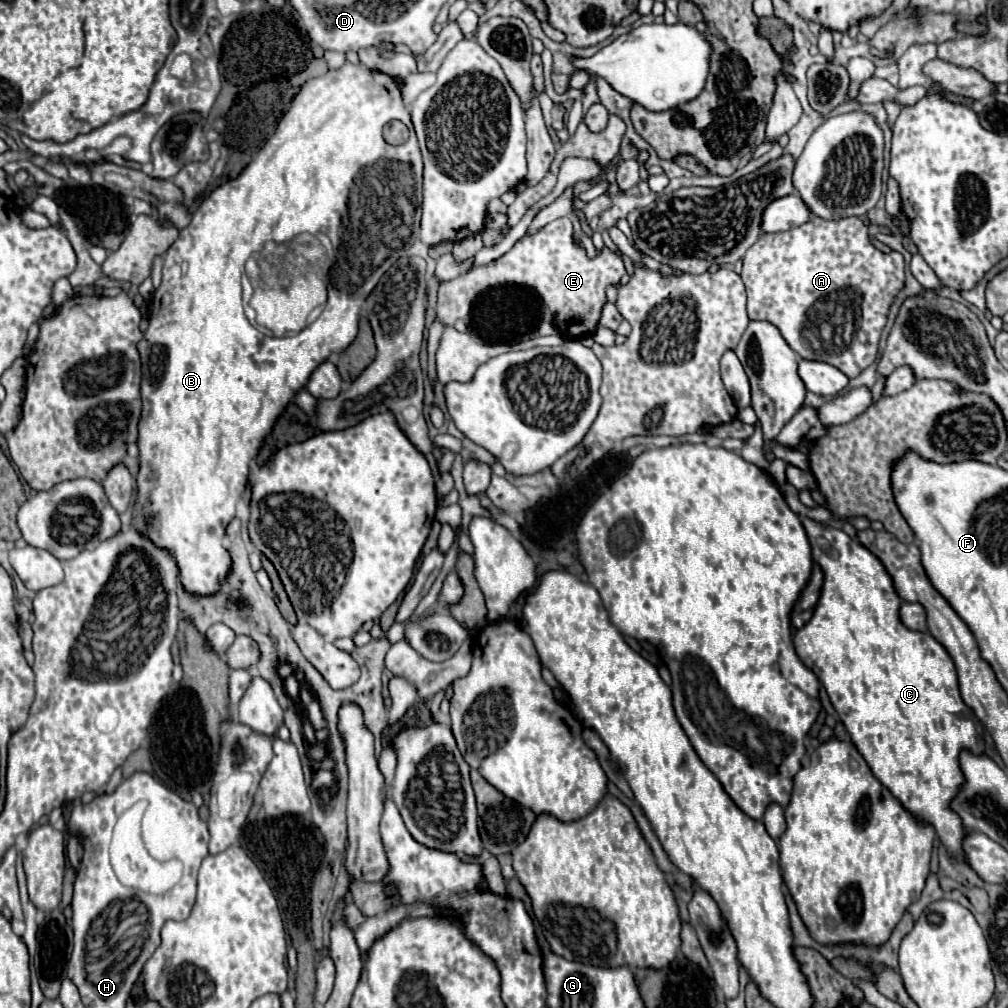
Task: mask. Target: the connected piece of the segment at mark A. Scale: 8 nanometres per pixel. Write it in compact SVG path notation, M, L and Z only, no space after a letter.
M811 217L809 223L781 233L763 233L743 257L741 279L747 289L751 321L769 321L779 329L789 347L805 359L835 365L847 377L857 377L875 363L879 339L895 295L905 287L905 261L899 251L881 253L869 237L869 227L859 217L827 221Z

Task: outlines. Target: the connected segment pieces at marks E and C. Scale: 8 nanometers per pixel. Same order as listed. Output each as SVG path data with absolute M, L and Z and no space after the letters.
M567 217L559 218L549 223L547 227L543 227L537 235L531 237L523 237L519 239L511 251L507 251L503 257L499 257L493 263L487 263L483 267L473 269L471 273L441 283L439 287L439 303L437 303L437 319L443 321L443 325L453 325L457 319L467 319L469 311L471 311L471 303L477 297L479 291L483 291L485 287L493 287L493 285L501 285L501 283L519 283L519 285L531 285L537 289L537 293L541 295L543 303L549 303L549 309L555 313L555 323L559 327L559 331L563 335L567 335L569 339L579 339L583 337L583 333L593 333L597 323L599 323L599 315L601 315L601 307L605 305L605 289L609 283L619 283L619 279L623 277L623 261L611 253L607 247L603 249L603 253L599 253L595 259L589 259L585 255L585 249L577 247L573 243L573 224Z
M803 517L803 527L813 547L813 561L823 571L823 587L813 617L795 633L793 643L797 655L821 679L851 741L869 763L873 775L905 805L907 811L935 827L949 853L961 855L957 841L961 841L961 833L965 831L953 817L949 817L949 813L945 813L945 801L949 801L953 789L961 785L961 769L957 769L957 753L961 753L961 745L969 745L973 753L983 753L985 743L983 725L973 709L961 699L953 659L935 637L911 631L901 623L901 597L893 587L891 575L869 549L841 529L825 523Z

